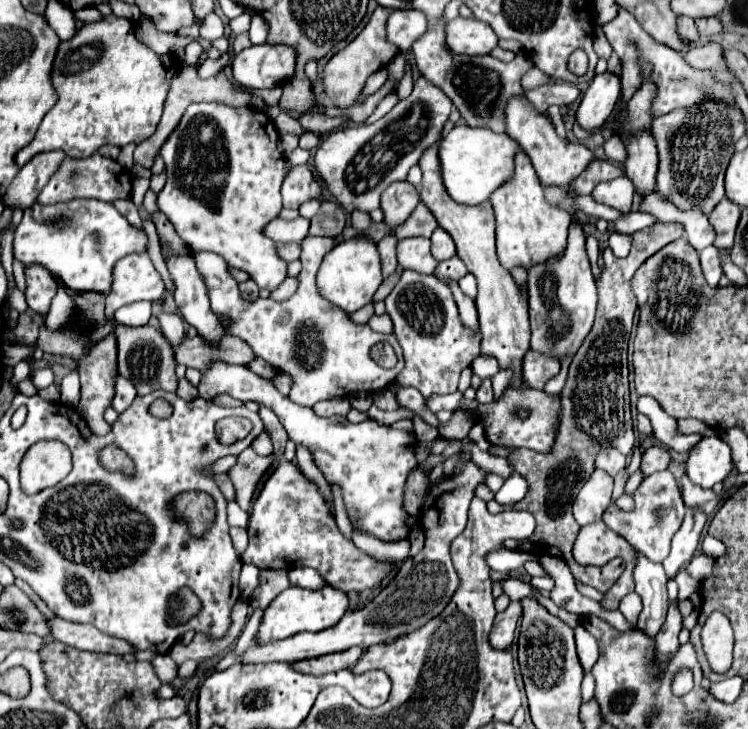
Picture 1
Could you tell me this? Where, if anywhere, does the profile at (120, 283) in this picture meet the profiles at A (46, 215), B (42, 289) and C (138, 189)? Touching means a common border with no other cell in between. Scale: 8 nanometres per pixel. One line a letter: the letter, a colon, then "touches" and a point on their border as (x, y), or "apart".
A: touches (116, 262)
B: apart
C: apart

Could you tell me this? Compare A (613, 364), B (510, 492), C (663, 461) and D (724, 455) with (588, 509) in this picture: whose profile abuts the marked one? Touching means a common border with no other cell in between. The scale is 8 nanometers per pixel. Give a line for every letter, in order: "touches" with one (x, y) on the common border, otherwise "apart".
A: touches (576, 496)
B: apart
C: apart
D: apart

